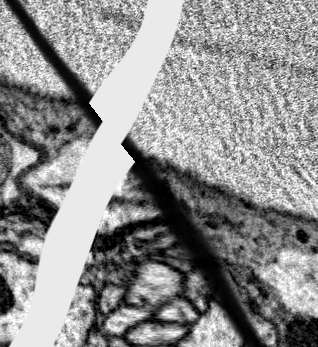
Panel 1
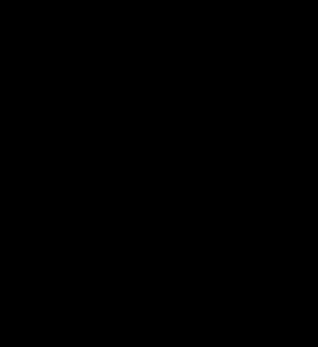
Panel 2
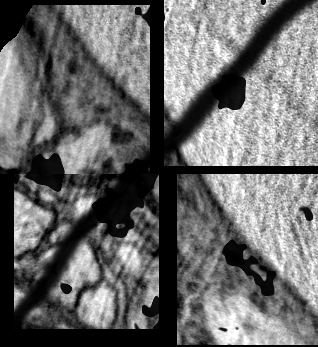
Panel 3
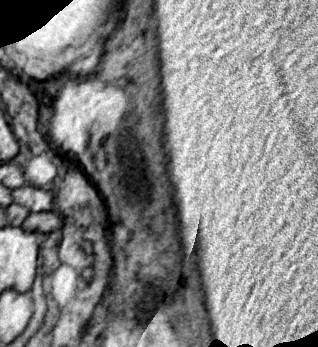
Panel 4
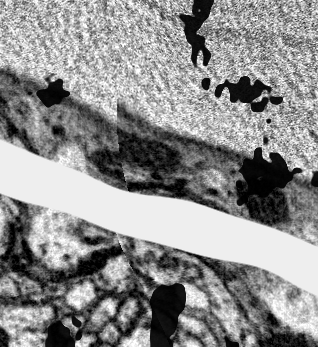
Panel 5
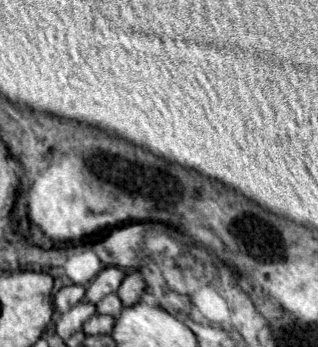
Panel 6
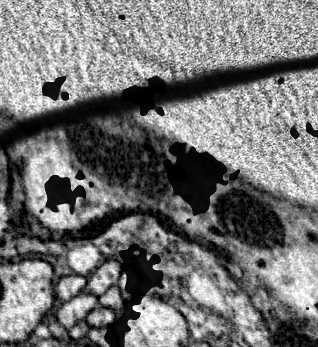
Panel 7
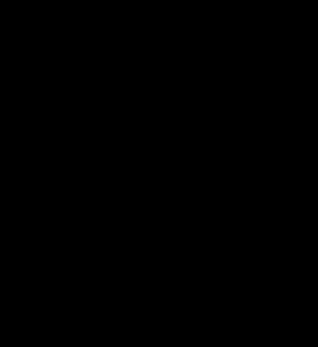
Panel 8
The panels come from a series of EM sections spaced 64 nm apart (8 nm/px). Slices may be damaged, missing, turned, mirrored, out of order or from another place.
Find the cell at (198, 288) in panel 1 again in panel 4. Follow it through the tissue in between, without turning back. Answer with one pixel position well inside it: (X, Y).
(39, 223)

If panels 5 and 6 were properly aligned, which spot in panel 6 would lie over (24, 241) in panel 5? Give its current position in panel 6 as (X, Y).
(25, 202)

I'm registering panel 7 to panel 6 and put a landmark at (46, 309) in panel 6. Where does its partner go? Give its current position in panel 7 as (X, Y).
(47, 293)

